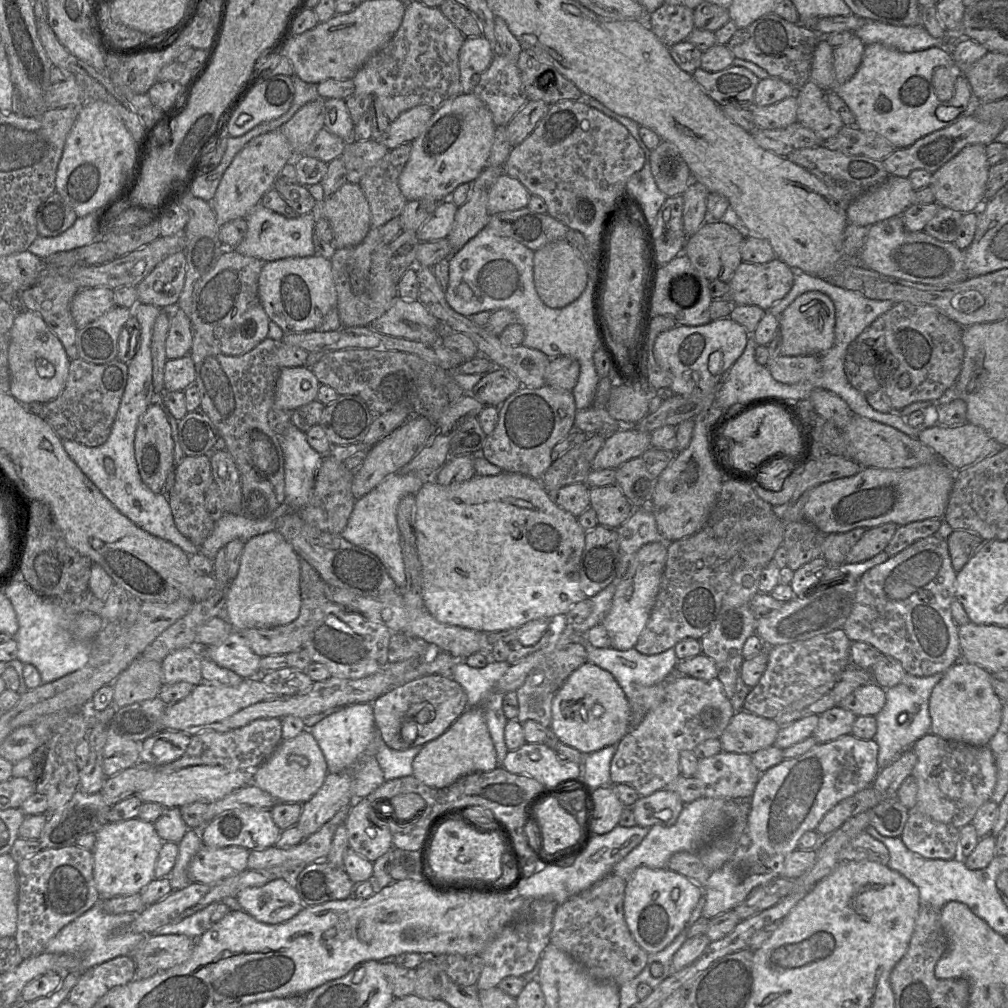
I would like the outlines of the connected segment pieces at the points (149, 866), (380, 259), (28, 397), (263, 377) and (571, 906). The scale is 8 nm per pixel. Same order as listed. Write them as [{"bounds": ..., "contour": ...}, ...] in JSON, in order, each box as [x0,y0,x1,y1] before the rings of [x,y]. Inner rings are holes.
[{"bounds":[93,818,163,900],"contour":[[[133,818],[118,823],[107,823],[95,833],[93,855],[93,876],[101,900],[119,896],[130,896],[140,893],[152,880],[155,879],[155,865],[163,840],[158,836],[154,823]]]},{"bounds":[330,226,398,327],"contour":[[[371,226],[358,245],[336,249],[330,261],[342,327],[368,326],[381,317],[398,296],[398,282],[394,280],[388,259],[388,244],[382,240],[378,228]]]},{"bounds":[8,309,70,404],"contour":[[[28,309],[16,314],[10,330],[8,369],[10,394],[21,404],[55,400],[64,390],[70,365],[66,351],[43,318]]]},{"bounds":[190,332,285,520],"contour":[[[193,332],[190,351],[195,365],[195,385],[201,395],[200,410],[204,412],[224,439],[226,450],[232,456],[240,475],[242,488],[241,514],[253,520],[263,520],[272,515],[278,517],[278,510],[285,504],[284,455],[279,436],[268,422],[268,412],[273,407],[274,392],[280,368],[277,363],[278,341],[265,338],[246,354],[228,356],[217,347],[208,344],[197,332]]]},{"bounds":[550,874,648,987],"contour":[[[609,874],[587,889],[571,896],[556,907],[550,933],[551,944],[578,962],[595,979],[614,983],[617,987],[638,976],[648,959],[648,953],[637,944],[624,919],[625,886],[626,880]]]}]

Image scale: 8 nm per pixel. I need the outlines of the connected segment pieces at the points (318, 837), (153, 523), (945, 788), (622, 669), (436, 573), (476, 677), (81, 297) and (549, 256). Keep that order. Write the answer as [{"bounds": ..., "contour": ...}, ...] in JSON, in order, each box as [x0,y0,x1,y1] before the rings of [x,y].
[{"bounds":[248,807,350,877],"contour":[[[350,807],[342,808],[314,834],[291,848],[272,846],[263,850],[250,850],[248,869],[262,870],[284,866],[293,870],[294,877],[305,866],[326,860],[334,833],[337,827],[345,822],[349,811]]]},{"bounds":[62,303,200,555],"contour":[[[142,303],[133,308],[133,316],[141,327],[140,346],[135,356],[125,363],[128,366],[127,383],[107,441],[98,447],[88,447],[68,439],[62,439],[62,444],[70,458],[120,513],[151,535],[170,541],[192,555],[200,548],[177,529],[167,494],[152,492],[142,481],[135,458],[136,429],[141,416],[153,403],[151,340],[155,320],[161,311],[154,305]]]},{"bounds":[911,734,997,829],"contour":[[[926,734],[914,743],[912,751],[917,756],[911,774],[918,783],[916,808],[959,829],[971,823],[977,810],[991,800],[996,785],[997,767],[991,749],[987,745],[972,746]]]},{"bounds":[570,633,678,700],"contour":[[[573,633],[570,637],[570,643],[580,644],[584,647],[587,653],[588,663],[595,664],[601,669],[611,673],[623,689],[628,700],[630,700],[632,693],[638,688],[649,687],[665,680],[672,674],[676,664],[678,663],[674,648],[660,654],[648,656],[639,653],[634,648],[627,651],[618,651],[613,648],[595,648],[585,639],[586,634],[577,635]]]},{"bounds":[414,471,586,633],"contour":[[[504,471],[495,476],[474,475],[467,481],[449,486],[440,485],[432,479],[422,485],[414,498],[415,548],[422,566],[422,598],[426,610],[438,622],[485,633],[517,629],[529,621],[540,618],[558,618],[560,623],[560,618],[563,618],[575,604],[586,599],[579,584],[579,566],[586,532],[580,527],[576,517],[549,499],[540,481]]]},{"bounds":[451,660,510,766],"contour":[[[457,660],[451,668],[451,678],[460,684],[467,695],[467,708],[481,708],[486,720],[486,724],[493,741],[498,766],[502,766],[508,748],[505,744],[504,730],[508,719],[502,710],[502,702],[505,693],[493,692],[495,683],[506,673],[510,664],[507,661],[489,661],[483,668],[473,668],[468,666],[464,660]]]},{"bounds":[70,288,115,329],"contour":[[[81,288],[73,297],[70,311],[78,329],[95,321],[115,306],[114,290]]]},{"bounds":[534,241,588,308],"contour":[[[566,241],[551,242],[534,252],[534,284],[536,291],[550,308],[563,308],[575,301],[588,282],[586,264],[580,254]]]}]

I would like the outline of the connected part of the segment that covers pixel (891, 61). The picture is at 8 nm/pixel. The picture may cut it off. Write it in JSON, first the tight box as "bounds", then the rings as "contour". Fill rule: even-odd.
{"bounds":[810,39,981,149],"contour":[[[824,39],[817,43],[812,56],[810,80],[825,92],[834,92],[839,95],[855,116],[855,126],[863,131],[876,132],[885,137],[895,149],[906,148],[918,139],[952,125],[964,115],[971,115],[981,102],[973,95],[966,78],[960,75],[953,58],[947,49],[931,47],[926,50],[904,53],[884,46],[880,43],[866,45],[861,64],[857,72],[845,83],[838,83],[833,72],[833,47]],[[938,67],[951,68],[956,73],[957,79],[954,86],[953,97],[948,101],[940,101],[935,93],[932,76]],[[938,107],[959,108],[959,115],[955,120],[942,121],[936,116]]]}

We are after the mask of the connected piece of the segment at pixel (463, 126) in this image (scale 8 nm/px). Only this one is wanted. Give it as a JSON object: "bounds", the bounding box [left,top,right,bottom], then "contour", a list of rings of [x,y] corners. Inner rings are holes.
{"bounds":[398,93,496,201],"contour":[[[460,93],[436,109],[425,130],[412,141],[410,158],[398,179],[407,201],[447,200],[459,185],[473,182],[487,167],[496,128],[490,110],[473,93]]]}

